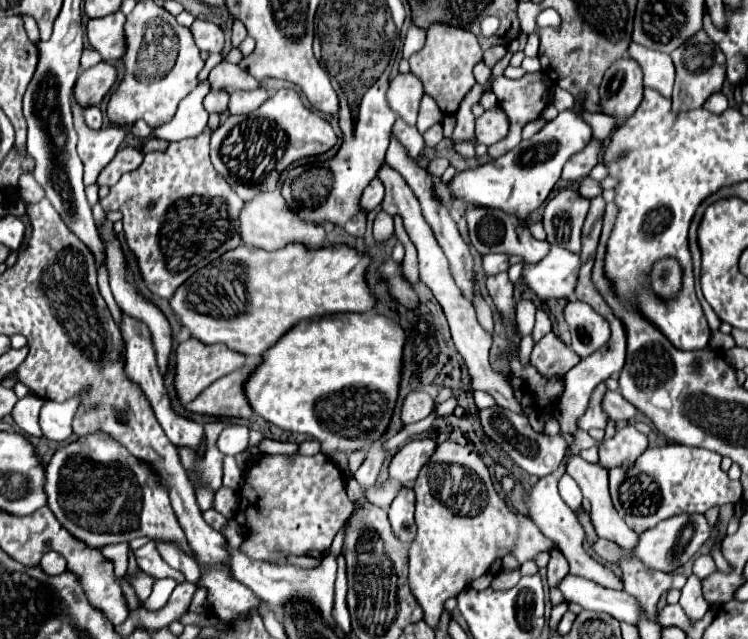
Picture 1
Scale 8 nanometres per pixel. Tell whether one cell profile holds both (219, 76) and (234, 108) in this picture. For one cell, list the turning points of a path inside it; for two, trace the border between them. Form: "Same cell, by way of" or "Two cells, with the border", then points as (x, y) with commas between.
Two cells, with the border (229, 94), (236, 92), (237, 90), (254, 90), (262, 84)

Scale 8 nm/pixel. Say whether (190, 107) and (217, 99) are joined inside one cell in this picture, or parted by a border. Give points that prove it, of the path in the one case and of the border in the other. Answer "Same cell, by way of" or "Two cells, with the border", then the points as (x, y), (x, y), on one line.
Two cells, with the border (209, 113), (204, 107), (204, 100), (207, 94), (209, 94), (209, 92), (212, 89)

